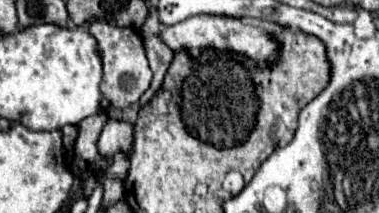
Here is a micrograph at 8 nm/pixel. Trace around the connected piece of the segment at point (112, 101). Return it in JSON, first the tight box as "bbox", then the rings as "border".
{"bbox":[90,21,152,113],"border":[[[92,21],[90,23],[90,35],[98,41],[98,51],[102,57],[102,83],[100,83],[100,93],[102,93],[102,109],[106,113],[116,111],[116,109],[126,109],[132,103],[136,103],[142,93],[150,87],[152,81],[152,71],[148,67],[148,59],[144,53],[142,45],[142,35],[136,29],[130,27],[114,27],[104,21]]]}

